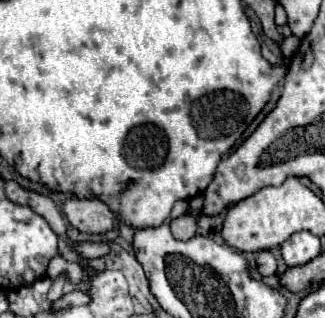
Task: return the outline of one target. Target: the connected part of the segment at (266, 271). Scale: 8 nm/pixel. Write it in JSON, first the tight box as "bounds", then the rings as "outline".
{"bounds":[256,250,276,276],"outline":[[[270,250],[258,252],[256,264],[258,264],[256,270],[258,270],[262,276],[272,276],[272,274],[276,272],[276,256],[274,256],[274,252],[270,252]]]}

